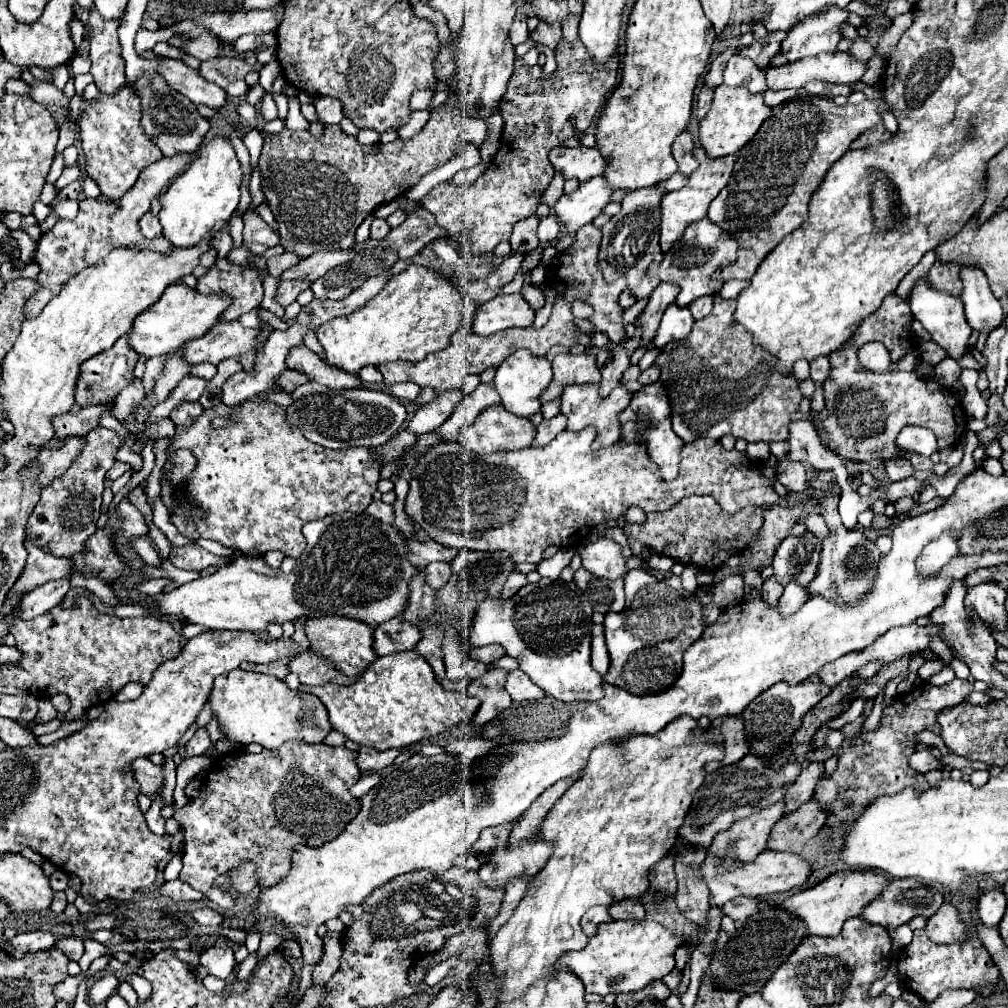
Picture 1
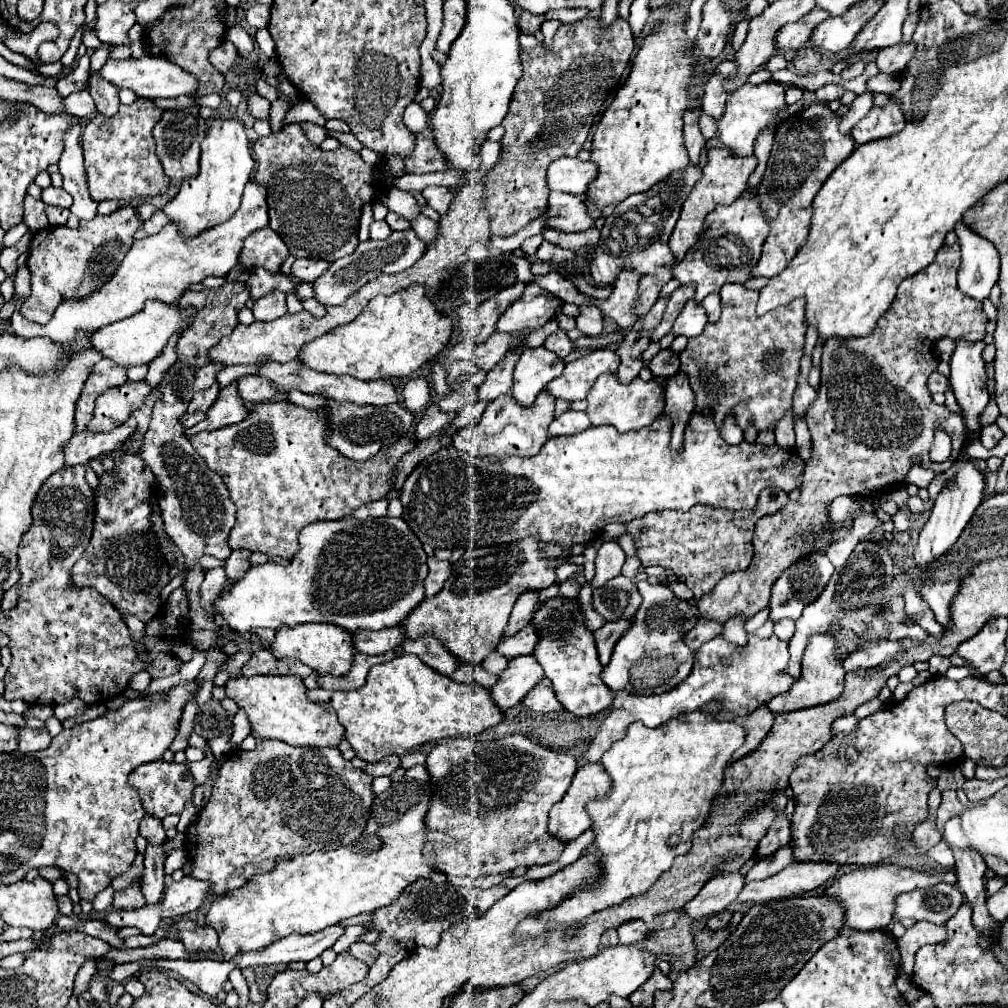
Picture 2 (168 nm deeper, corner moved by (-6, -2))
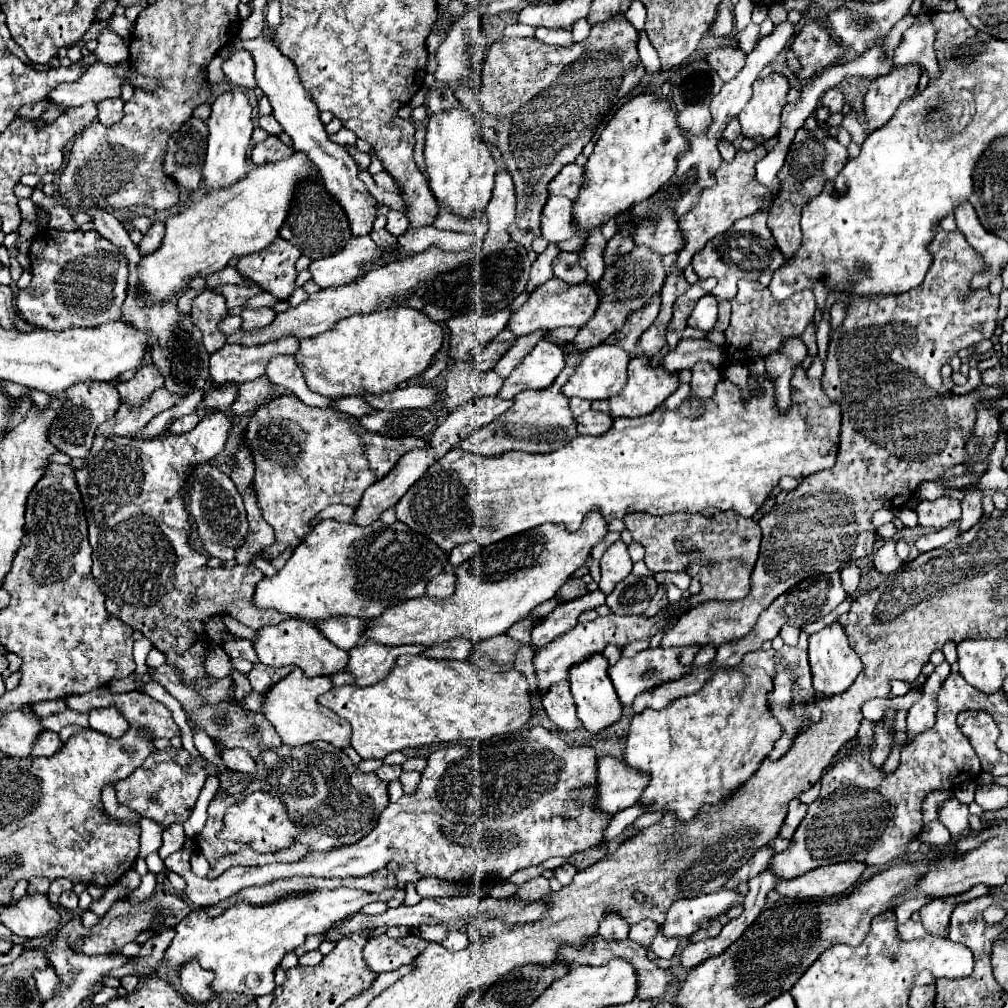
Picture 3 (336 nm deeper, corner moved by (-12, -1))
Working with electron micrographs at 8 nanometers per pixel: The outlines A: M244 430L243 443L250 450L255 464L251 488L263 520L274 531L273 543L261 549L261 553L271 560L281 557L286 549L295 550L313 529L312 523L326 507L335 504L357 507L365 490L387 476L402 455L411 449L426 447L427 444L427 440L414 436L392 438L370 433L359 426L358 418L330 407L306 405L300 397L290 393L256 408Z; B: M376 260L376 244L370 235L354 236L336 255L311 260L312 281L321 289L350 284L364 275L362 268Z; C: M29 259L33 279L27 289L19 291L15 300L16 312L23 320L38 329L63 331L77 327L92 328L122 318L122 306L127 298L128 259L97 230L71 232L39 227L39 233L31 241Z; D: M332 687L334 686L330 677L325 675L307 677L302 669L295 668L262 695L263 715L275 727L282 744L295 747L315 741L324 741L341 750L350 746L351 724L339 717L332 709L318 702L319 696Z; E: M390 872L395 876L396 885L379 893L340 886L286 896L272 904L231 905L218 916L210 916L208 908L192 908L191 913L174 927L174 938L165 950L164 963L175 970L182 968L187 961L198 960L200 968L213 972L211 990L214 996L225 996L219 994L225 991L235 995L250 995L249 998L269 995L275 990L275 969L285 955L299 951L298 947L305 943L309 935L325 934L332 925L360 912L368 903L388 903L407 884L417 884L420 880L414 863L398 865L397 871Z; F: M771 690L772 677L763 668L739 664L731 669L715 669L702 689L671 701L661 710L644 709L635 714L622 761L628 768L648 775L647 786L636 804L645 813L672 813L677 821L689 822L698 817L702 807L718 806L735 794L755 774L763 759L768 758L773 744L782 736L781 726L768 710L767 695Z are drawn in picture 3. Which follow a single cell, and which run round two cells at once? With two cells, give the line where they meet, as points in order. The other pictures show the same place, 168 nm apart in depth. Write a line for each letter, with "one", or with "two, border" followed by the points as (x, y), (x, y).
A: one
B: one
C: one
D: one
E: one
F: one

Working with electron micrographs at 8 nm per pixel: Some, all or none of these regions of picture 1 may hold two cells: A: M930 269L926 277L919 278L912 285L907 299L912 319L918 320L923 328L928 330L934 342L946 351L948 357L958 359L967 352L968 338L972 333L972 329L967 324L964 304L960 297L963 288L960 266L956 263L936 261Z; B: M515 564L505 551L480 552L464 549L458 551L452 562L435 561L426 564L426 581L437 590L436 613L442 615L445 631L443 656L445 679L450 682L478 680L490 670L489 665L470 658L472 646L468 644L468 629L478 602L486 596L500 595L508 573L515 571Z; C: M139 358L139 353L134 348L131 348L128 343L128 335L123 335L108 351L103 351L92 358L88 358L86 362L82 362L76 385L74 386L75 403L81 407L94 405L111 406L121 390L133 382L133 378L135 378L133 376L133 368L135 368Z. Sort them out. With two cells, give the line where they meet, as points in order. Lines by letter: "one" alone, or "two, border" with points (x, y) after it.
A: two, border (926, 276), (937, 287), (959, 297)
B: two, border (450, 563), (451, 575), (437, 590)
C: one

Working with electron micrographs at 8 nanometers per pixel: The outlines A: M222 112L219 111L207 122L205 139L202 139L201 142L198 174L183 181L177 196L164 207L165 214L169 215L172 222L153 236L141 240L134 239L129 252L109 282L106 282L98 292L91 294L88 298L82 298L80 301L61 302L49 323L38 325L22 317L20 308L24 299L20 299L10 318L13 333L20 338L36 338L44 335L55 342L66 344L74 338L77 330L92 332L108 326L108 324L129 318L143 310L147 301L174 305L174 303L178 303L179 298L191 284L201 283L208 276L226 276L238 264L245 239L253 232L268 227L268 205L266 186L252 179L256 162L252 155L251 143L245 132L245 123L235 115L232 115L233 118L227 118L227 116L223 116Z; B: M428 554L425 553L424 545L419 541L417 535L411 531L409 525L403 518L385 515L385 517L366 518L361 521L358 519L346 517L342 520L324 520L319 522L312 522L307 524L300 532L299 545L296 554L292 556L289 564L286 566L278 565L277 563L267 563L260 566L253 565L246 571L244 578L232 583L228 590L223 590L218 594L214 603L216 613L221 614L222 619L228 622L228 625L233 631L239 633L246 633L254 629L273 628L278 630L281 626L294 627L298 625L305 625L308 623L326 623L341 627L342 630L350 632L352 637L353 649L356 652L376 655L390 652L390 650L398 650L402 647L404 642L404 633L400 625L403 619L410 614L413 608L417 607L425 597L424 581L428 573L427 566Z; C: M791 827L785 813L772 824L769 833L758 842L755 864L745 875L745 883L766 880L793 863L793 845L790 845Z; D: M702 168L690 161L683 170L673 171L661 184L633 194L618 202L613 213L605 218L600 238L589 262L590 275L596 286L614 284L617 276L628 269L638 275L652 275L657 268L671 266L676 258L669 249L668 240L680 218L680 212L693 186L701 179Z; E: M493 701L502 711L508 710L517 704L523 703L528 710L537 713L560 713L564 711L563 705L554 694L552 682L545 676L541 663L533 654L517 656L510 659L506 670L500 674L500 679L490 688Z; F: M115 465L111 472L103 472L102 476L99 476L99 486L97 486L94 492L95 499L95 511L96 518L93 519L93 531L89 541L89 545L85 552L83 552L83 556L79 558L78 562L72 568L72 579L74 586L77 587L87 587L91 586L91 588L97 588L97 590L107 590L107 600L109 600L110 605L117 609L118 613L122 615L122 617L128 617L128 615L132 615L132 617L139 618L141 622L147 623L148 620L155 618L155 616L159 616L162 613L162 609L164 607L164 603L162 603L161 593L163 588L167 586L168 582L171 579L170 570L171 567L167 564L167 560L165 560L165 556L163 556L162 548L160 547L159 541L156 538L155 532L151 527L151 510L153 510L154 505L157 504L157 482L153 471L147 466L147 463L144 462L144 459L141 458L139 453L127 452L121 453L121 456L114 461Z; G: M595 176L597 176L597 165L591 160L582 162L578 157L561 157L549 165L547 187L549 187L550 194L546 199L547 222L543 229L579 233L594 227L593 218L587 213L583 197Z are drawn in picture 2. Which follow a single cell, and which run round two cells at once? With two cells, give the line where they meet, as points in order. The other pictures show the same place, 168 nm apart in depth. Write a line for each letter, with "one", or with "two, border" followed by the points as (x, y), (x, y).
A: two, border (251, 178), (244, 186), (237, 209), (225, 221), (192, 236), (184, 235), (172, 221)
B: two, border (399, 625), (382, 627), (380, 629), (358, 628), (350, 632)
C: two, border (789, 843), (783, 845), (770, 856), (757, 861)
D: one
E: two, border (545, 676), (521, 700), (522, 702)
F: one
G: two, border (550, 191), (564, 191), (582, 197)

